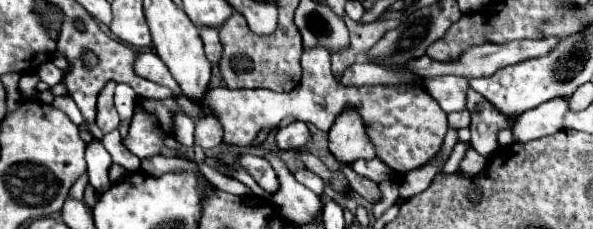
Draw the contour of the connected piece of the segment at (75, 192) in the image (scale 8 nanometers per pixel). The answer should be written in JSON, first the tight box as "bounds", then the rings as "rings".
{"bounds":[68,172,88,200],"rings":[[[85,172],[70,188],[68,196],[75,200],[83,200],[85,187],[87,186],[88,182],[88,174]]]}

